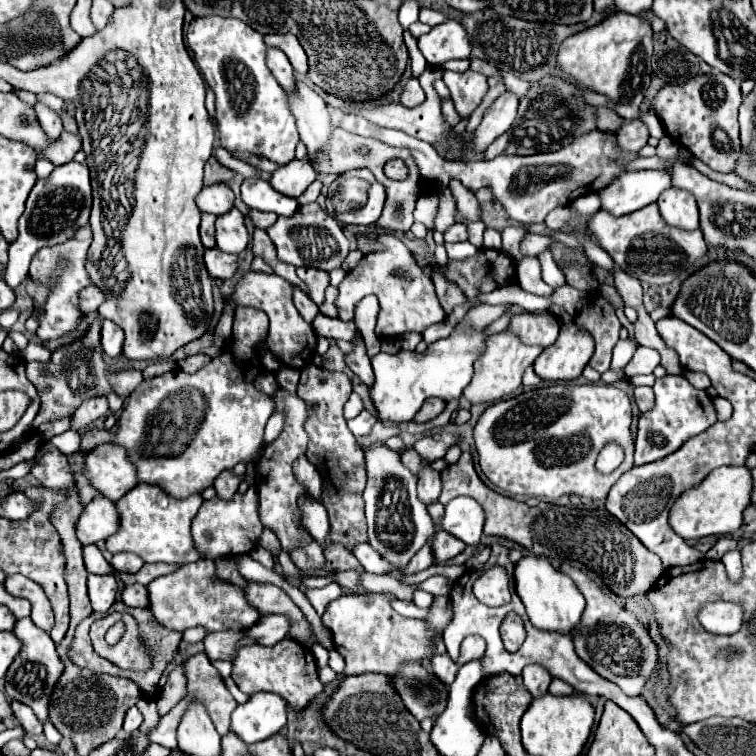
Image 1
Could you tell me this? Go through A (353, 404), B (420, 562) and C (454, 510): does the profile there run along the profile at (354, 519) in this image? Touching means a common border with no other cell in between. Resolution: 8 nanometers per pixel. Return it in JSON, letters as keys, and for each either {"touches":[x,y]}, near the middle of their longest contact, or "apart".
{"A":{"touches":[343,406]},"B":"apart","C":"apart"}

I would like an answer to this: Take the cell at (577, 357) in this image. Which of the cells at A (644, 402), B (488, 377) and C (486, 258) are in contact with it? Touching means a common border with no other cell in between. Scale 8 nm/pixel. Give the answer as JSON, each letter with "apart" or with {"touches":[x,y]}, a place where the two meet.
{"A":"apart","B":{"touches":[537,357]},"C":"apart"}

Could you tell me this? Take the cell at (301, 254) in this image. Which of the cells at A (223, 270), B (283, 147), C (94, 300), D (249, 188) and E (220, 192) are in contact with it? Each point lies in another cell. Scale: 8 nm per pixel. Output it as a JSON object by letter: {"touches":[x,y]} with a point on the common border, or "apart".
{"A":"apart","B":"apart","C":"apart","D":{"touches":[291,216]},"E":"apart"}

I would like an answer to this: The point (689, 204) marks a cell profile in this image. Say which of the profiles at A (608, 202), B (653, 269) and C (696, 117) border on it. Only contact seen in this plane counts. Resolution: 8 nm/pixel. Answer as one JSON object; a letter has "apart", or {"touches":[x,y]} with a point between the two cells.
{"A":{"touches":[661,192]},"B":{"touches":[672,225]},"C":"apart"}

